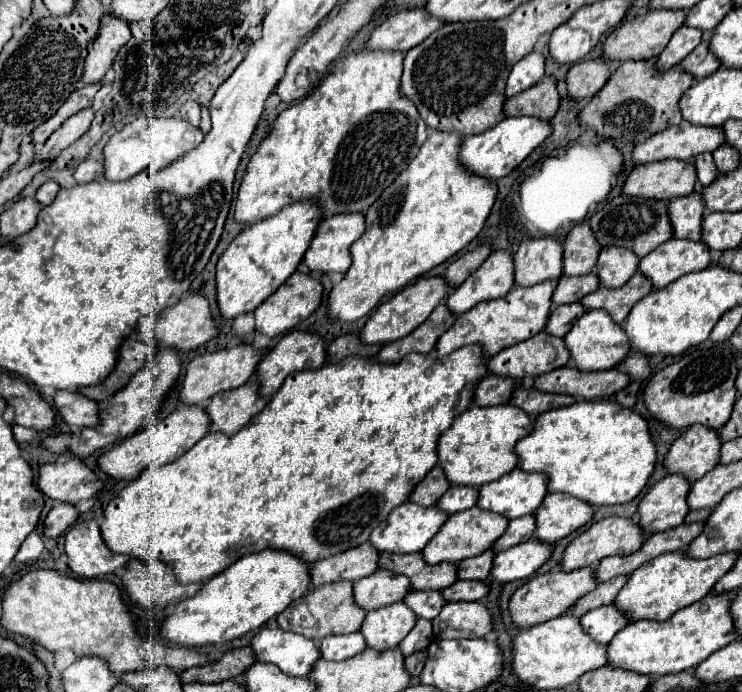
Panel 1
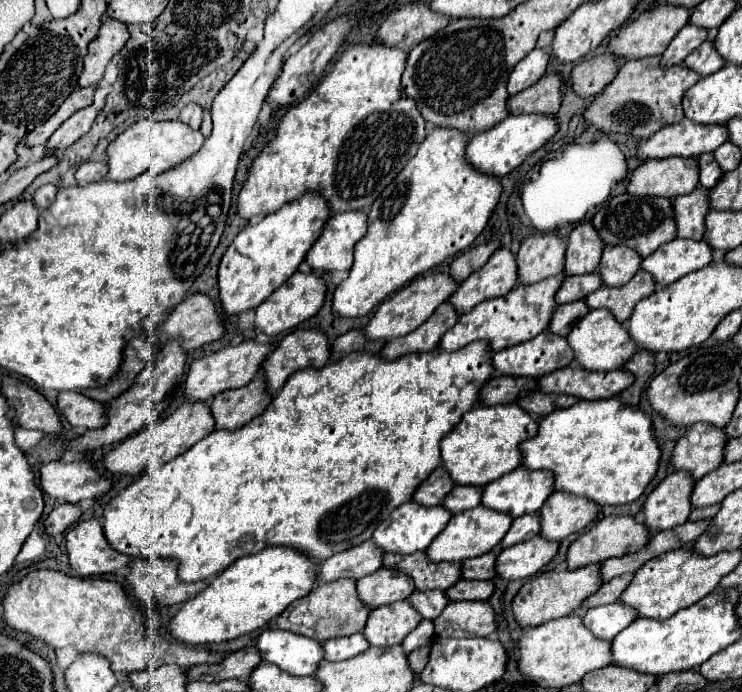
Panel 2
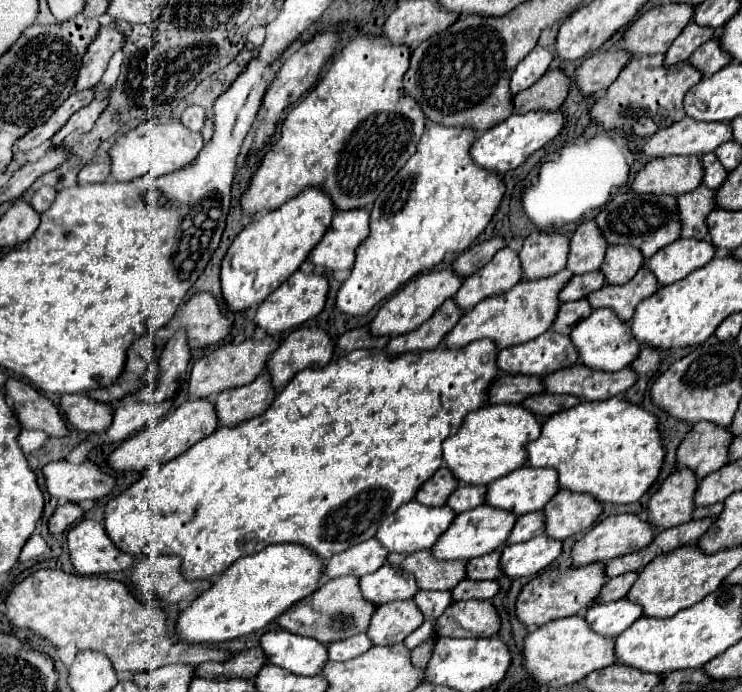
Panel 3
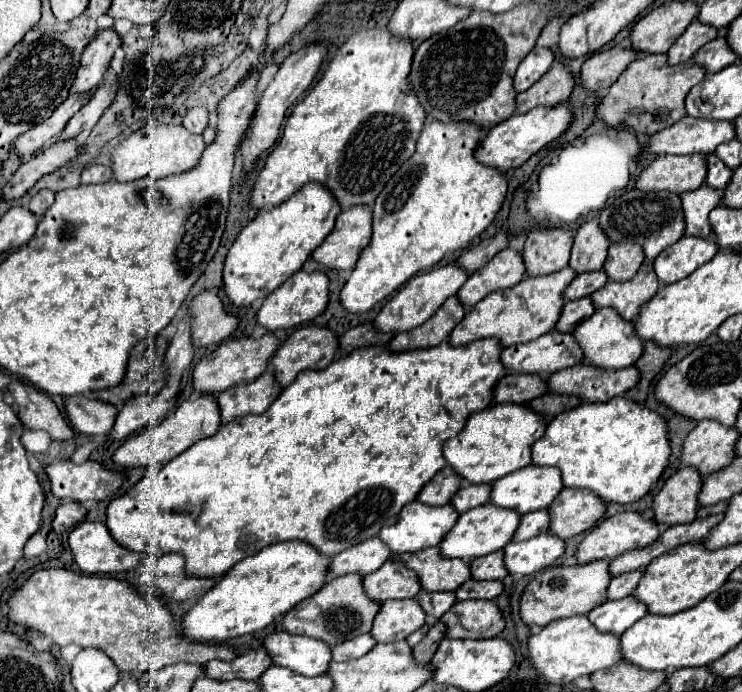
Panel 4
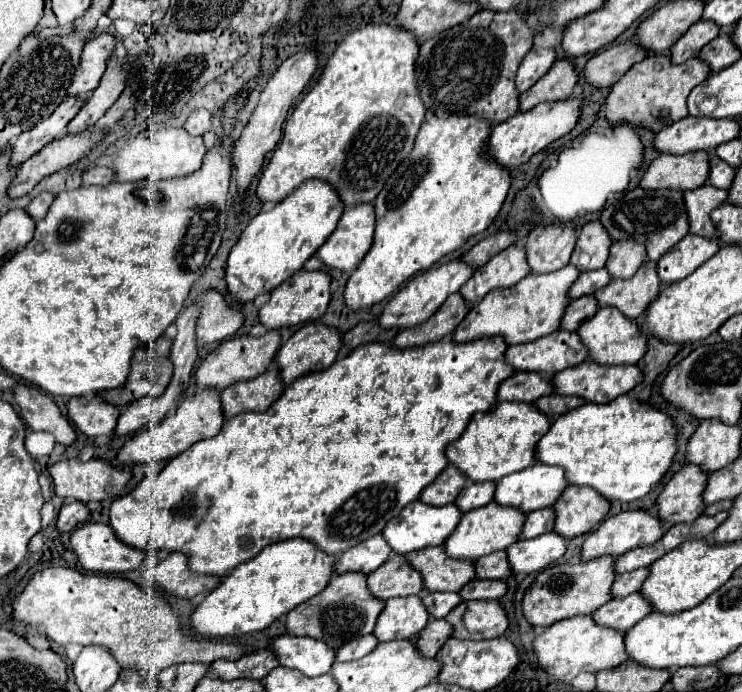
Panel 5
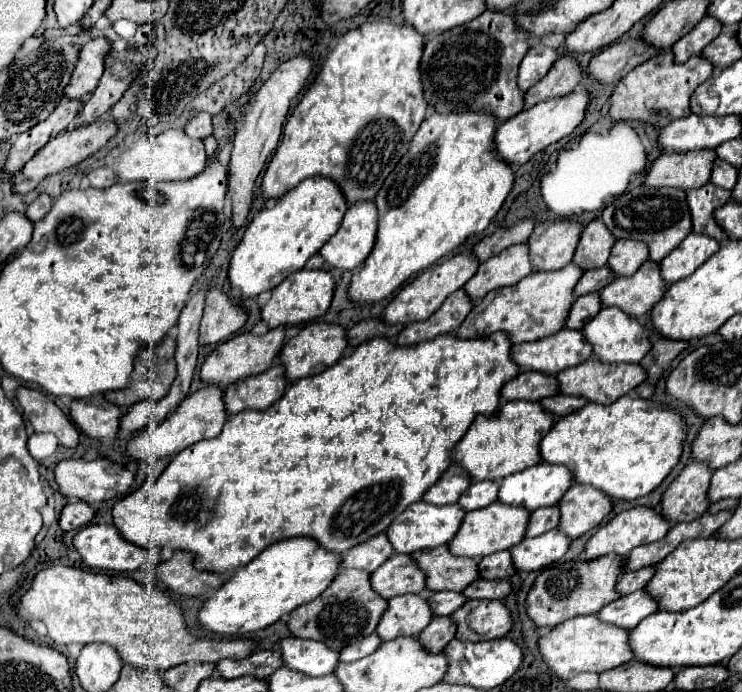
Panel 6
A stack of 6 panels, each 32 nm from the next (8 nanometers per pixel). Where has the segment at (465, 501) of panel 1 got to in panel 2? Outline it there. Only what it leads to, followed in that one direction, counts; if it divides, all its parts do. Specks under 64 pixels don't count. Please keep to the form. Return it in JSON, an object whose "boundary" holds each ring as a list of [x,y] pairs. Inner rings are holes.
{"boundary":[[[454,486],[444,496],[442,508],[450,510],[452,514],[470,510],[470,508],[474,508],[474,506],[480,504],[480,494],[482,494],[482,488],[476,488],[476,486]]]}

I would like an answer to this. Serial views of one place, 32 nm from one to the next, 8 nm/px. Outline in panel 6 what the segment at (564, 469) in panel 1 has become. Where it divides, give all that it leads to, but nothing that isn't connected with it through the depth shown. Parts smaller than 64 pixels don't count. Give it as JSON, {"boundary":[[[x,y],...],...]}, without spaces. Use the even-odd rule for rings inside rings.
{"boundary":[[[626,394],[612,404],[590,402],[562,416],[540,442],[540,458],[566,466],[576,484],[590,484],[612,500],[636,500],[660,486],[678,464],[684,436],[686,426],[680,414]]]}

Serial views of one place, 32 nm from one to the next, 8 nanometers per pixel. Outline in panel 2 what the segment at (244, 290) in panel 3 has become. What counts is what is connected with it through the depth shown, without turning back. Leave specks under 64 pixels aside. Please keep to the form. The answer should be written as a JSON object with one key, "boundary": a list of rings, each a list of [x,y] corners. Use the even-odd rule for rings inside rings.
{"boundary":[[[304,194],[278,212],[248,224],[234,238],[218,264],[218,292],[224,314],[236,316],[240,312],[252,310],[260,306],[278,286],[282,286],[298,270],[298,264],[320,236],[326,220],[328,206],[324,198],[318,194]]]}

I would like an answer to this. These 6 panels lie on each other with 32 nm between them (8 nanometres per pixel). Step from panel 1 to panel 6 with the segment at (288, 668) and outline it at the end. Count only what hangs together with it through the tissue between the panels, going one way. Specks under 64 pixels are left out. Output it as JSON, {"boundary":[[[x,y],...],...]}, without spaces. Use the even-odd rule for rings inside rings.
{"boundary":[[[296,636],[282,638],[278,642],[284,666],[304,672],[308,676],[324,676],[338,664],[338,652],[328,650],[326,644],[316,640],[304,640]]]}

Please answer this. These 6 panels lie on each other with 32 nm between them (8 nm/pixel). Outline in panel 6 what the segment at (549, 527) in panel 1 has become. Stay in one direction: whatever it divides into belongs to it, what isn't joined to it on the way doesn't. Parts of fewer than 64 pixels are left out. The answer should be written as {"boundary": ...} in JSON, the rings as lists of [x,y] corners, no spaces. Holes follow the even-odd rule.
{"boundary":[[[574,484],[556,506],[560,508],[558,530],[566,532],[568,538],[578,538],[610,514],[612,500],[604,492],[596,492],[596,488]]]}

